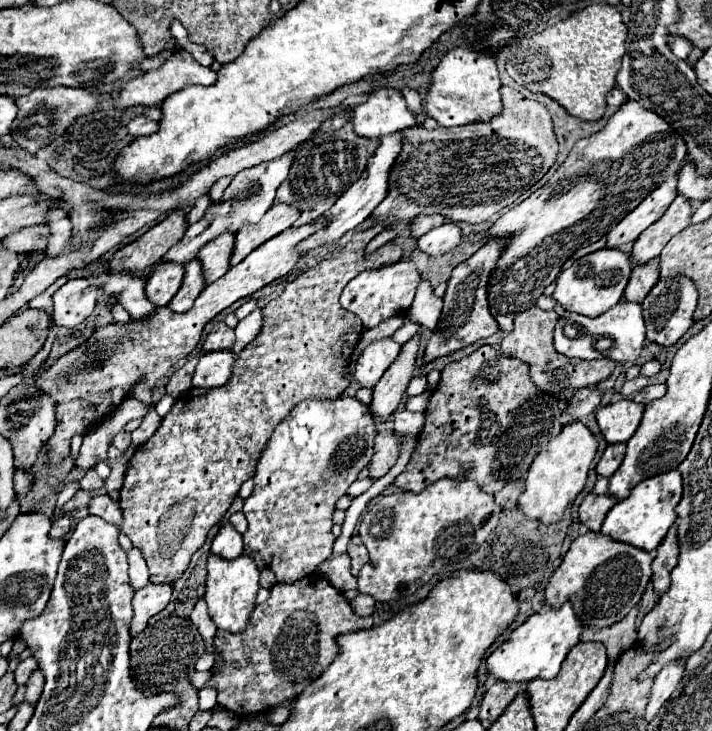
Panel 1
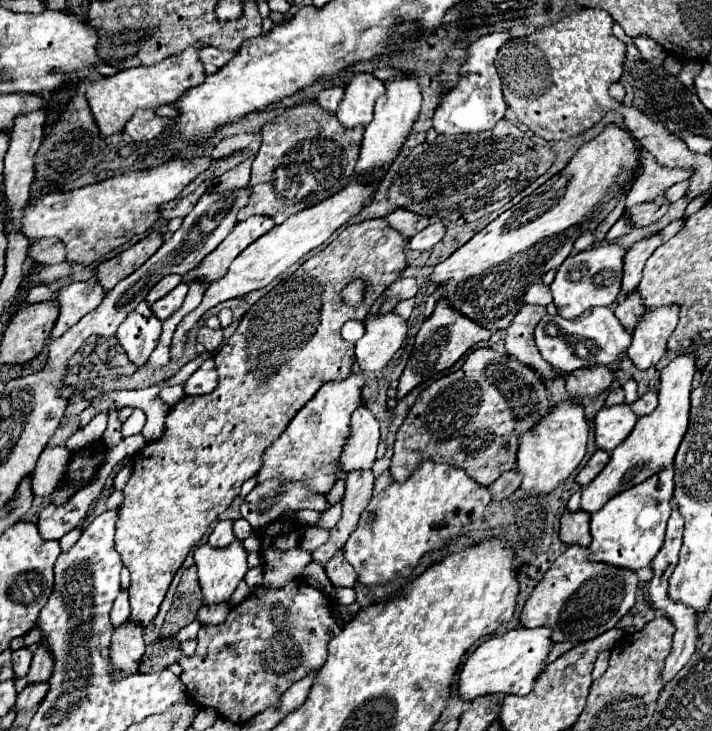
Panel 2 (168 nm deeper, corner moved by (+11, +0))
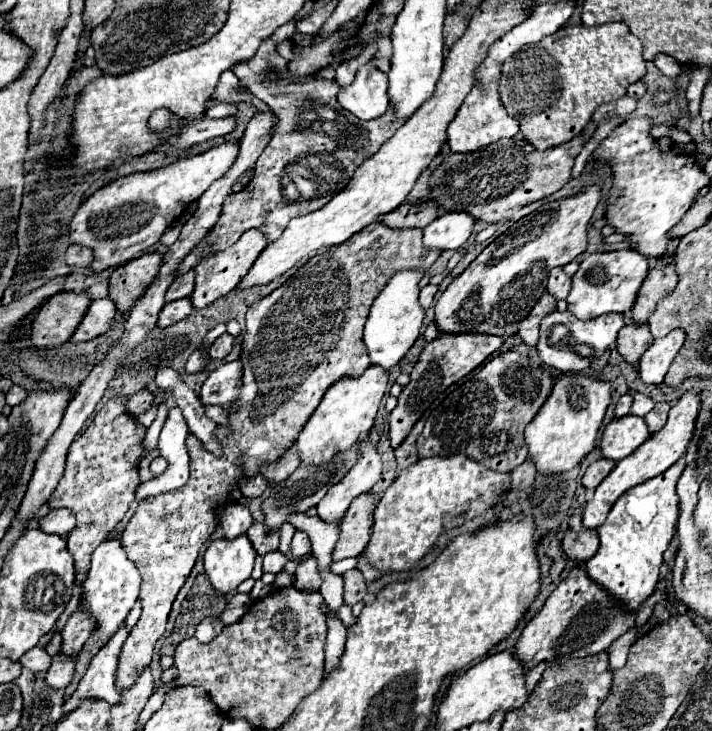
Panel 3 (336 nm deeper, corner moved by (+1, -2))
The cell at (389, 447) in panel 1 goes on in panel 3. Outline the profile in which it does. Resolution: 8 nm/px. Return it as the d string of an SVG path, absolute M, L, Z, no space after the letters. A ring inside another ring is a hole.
M362 494L348 508L346 516L340 522L340 538L332 552L334 562L362 554L366 542L370 540L372 502L374 500L370 498L370 494Z

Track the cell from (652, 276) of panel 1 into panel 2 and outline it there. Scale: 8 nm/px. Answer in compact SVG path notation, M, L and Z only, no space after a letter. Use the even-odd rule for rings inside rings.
M632 292L624 296L624 300L616 306L616 318L624 324L624 328L632 330L638 322L638 318L644 314L644 304L640 300L640 292Z

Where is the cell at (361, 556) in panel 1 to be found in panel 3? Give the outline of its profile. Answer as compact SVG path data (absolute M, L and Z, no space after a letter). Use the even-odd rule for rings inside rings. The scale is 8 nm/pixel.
M354 568L346 572L342 578L344 578L344 604L352 606L356 602L362 602L366 596L366 582L362 574Z

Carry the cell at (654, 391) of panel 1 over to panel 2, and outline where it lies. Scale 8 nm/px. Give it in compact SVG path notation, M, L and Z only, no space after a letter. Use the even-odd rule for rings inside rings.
M650 390L644 396L640 396L636 402L632 402L630 408L634 408L634 412L638 416L644 416L644 414L650 414L656 408L656 404L658 404L658 396L654 390Z

